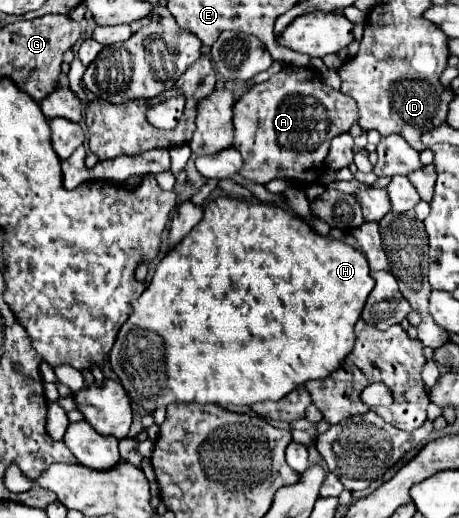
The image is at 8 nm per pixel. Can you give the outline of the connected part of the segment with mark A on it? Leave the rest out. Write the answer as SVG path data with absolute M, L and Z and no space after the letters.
M295 65L251 87L235 103L233 113L233 147L245 163L241 175L261 185L271 179L293 179L299 185L315 183L325 169L331 139L359 123L359 111L349 95L327 87L315 69Z

